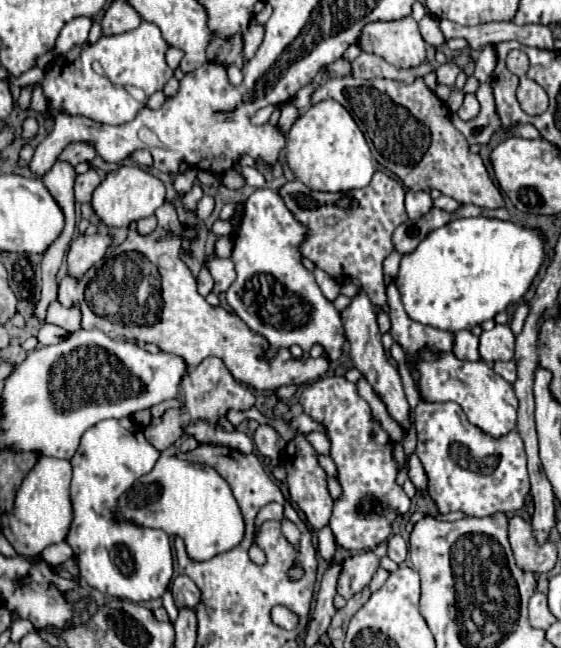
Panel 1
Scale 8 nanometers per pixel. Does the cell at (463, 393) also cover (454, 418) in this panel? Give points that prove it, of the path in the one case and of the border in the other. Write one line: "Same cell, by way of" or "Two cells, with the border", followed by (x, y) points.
Two cells, with the border (422, 401), (456, 402), (467, 415), (467, 420), (477, 426), (481, 432), (497, 440), (503, 440), (507, 434)

